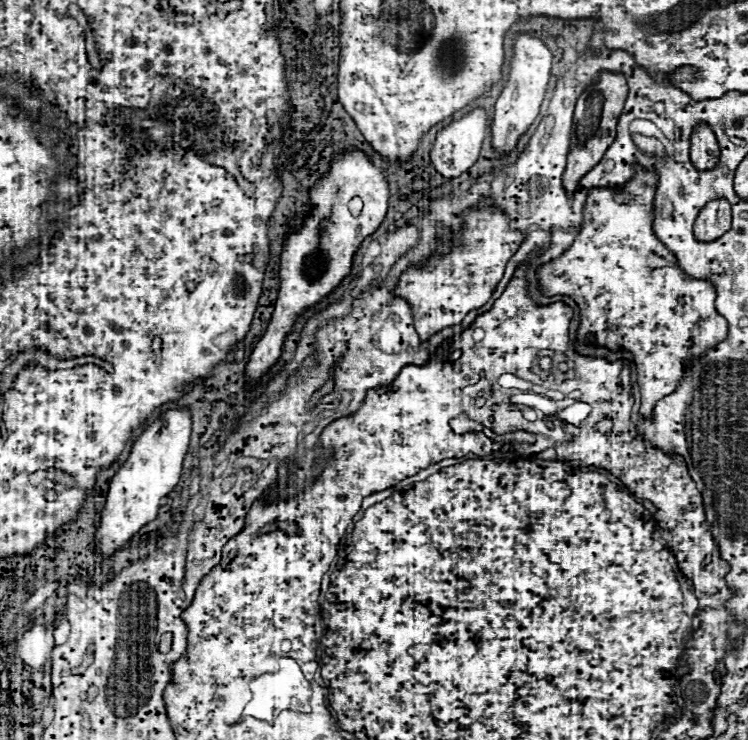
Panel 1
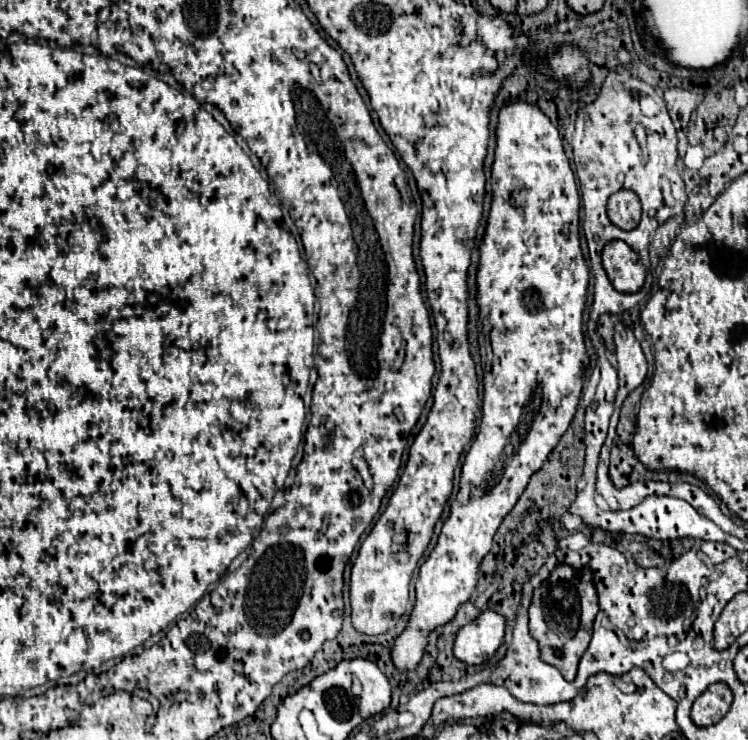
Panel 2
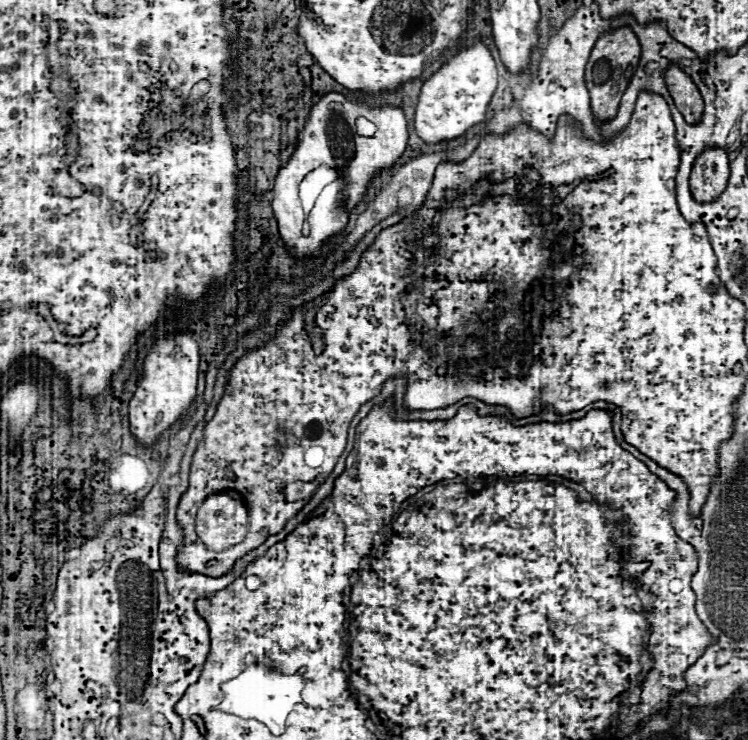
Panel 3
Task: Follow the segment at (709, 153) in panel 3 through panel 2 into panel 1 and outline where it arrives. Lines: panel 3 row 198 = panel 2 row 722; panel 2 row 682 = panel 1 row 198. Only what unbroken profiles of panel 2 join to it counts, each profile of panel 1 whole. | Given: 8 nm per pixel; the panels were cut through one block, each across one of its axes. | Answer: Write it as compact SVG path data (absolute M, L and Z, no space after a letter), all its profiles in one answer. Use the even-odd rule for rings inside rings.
M722 198L710 200L694 222L694 236L704 242L716 240L718 236L730 230L730 220L732 220L730 202Z

